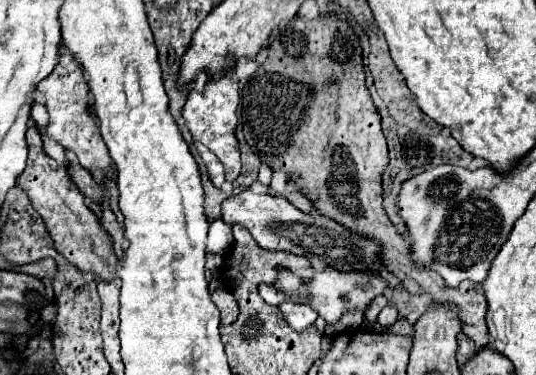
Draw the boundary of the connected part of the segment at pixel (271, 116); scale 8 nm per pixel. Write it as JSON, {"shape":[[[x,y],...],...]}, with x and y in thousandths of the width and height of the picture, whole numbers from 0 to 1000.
{"shape":[[[595,43],[595,48],[576,53],[576,59],[569,59],[569,53],[562,53],[562,48],[550,48],[550,53],[543,53],[539,64],[532,64],[532,69],[521,80],[521,91],[509,96],[509,112],[506,112],[506,123],[502,123],[498,160],[494,160],[494,165],[487,171],[487,181],[468,203],[468,213],[457,224],[457,235],[453,235],[453,245],[450,245],[450,315],[453,315],[453,357],[457,357],[457,373],[461,373],[461,384],[468,389],[468,400],[483,416],[487,432],[494,432],[498,443],[506,443],[509,453],[528,453],[528,459],[539,469],[539,485],[550,496],[550,507],[562,512],[562,517],[569,517],[569,523],[584,539],[588,560],[599,560],[599,549],[606,549],[606,576],[621,581],[625,592],[632,592],[636,603],[644,603],[651,619],[662,619],[662,624],[670,624],[670,629],[677,629],[677,635],[688,635],[688,640],[703,640],[711,656],[722,651],[722,661],[711,661],[711,699],[715,699],[718,715],[729,720],[729,725],[748,720],[748,752],[752,752],[752,763],[763,752],[763,763],[756,763],[763,779],[771,779],[771,784],[804,784],[804,795],[808,795],[812,805],[849,816],[853,832],[856,832],[860,880],[864,880],[894,928],[905,923],[905,917],[912,917],[912,907],[909,907],[909,859],[905,859],[905,837],[909,837],[909,800],[905,800],[905,789],[894,784],[894,779],[886,779],[882,763],[879,763],[879,752],[864,752],[856,768],[834,768],[830,752],[826,752],[826,741],[823,741],[819,731],[808,731],[808,725],[800,725],[800,720],[793,720],[793,715],[782,715],[782,709],[763,688],[763,640],[741,624],[741,613],[733,608],[733,597],[726,592],[726,581],[722,581],[722,571],[718,571],[718,560],[715,560],[715,549],[711,549],[711,480],[715,480],[718,443],[726,437],[726,427],[722,427],[722,384],[718,384],[718,363],[715,363],[715,352],[711,352],[711,309],[703,304],[703,288],[700,288],[700,277],[696,277],[696,267],[692,267],[692,251],[688,251],[688,240],[685,240],[685,229],[681,229],[681,192],[677,192],[677,160],[674,160],[674,117],[670,117],[670,101],[662,96],[662,85],[651,75],[651,64],[644,64],[640,53],[629,53],[625,43]]]}

